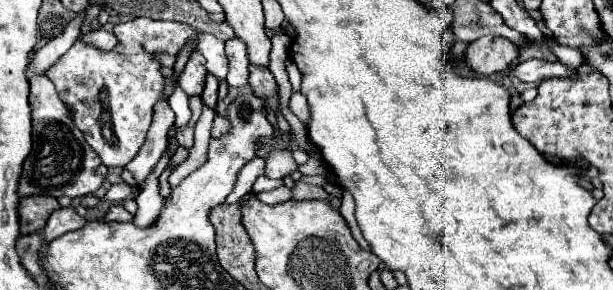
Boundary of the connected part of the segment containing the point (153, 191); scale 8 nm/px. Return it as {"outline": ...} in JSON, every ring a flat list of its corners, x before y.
{"outline":[[173,124,167,134,167,149,158,163,152,168,152,172,148,174,138,198,136,198,136,204,138,204,138,212,134,216,134,224,140,226,140,228,146,228,150,224,156,222,158,214,160,214,160,208,162,208,162,196,158,194,158,176,162,174,164,169,169,163,168,151,170,147,170,134,173,132,175,125]]}

